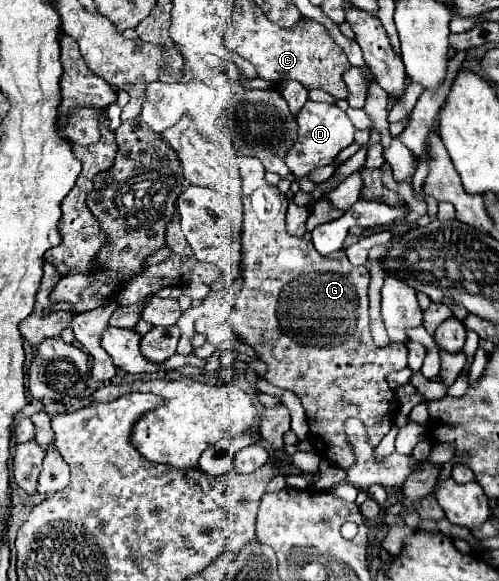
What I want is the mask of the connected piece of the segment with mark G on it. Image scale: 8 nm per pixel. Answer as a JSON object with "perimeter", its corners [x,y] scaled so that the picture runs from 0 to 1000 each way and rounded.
{"perimeter":[[[473,263],[481,305],[485,305],[485,353],[489,353],[489,387],[485,387],[485,453],[489,453],[489,494],[477,504],[473,528],[461,542],[469,573],[485,580],[533,625],[533,652],[565,670],[585,673],[601,683],[609,701],[621,756],[629,756],[633,776],[645,769],[649,790],[669,800],[697,807],[705,800],[705,776],[689,752],[689,725],[697,718],[717,718],[737,738],[745,766],[758,766],[766,752],[782,742],[790,728],[790,711],[798,707],[798,687],[774,659],[774,645],[814,632],[818,601],[810,590],[786,590],[778,597],[754,597],[737,559],[737,463],[709,460],[689,432],[661,439],[633,435],[629,422],[613,411],[585,408],[573,398],[573,360],[577,346],[557,329],[529,312],[529,287],[513,270],[489,270]]]}

